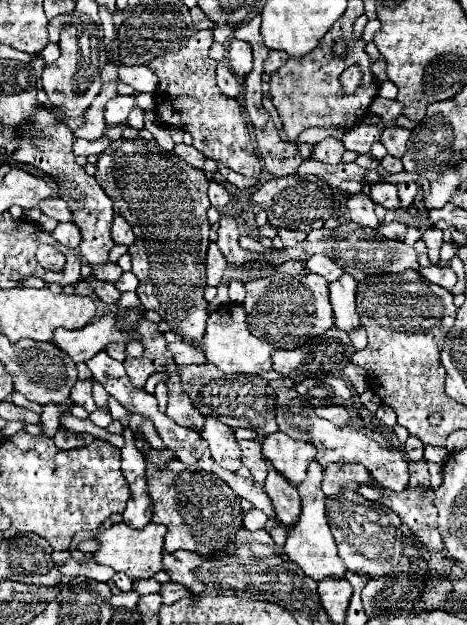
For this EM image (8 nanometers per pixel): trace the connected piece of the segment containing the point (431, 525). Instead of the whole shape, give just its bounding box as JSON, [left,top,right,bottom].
[359,467,451,575]

